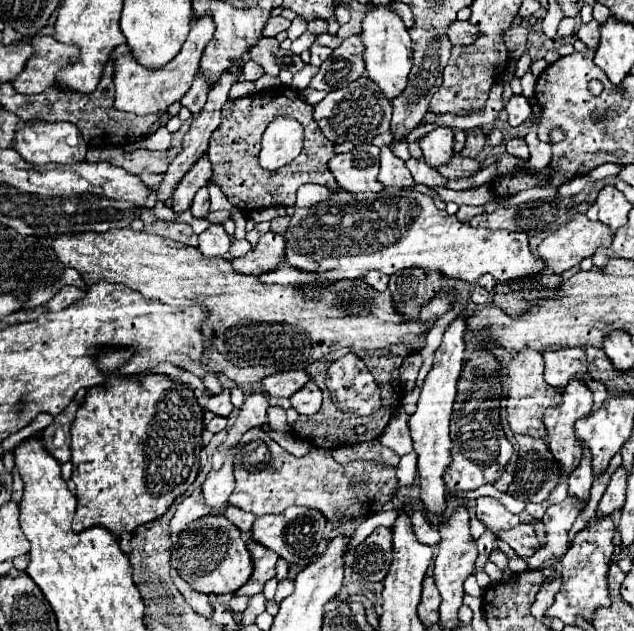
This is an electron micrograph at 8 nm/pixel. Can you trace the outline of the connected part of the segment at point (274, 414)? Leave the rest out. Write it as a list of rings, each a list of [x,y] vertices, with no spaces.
[[[269,406],[269,410],[267,410],[267,424],[269,424],[275,432],[287,432],[287,430],[289,430],[283,408],[273,408],[273,406]]]

